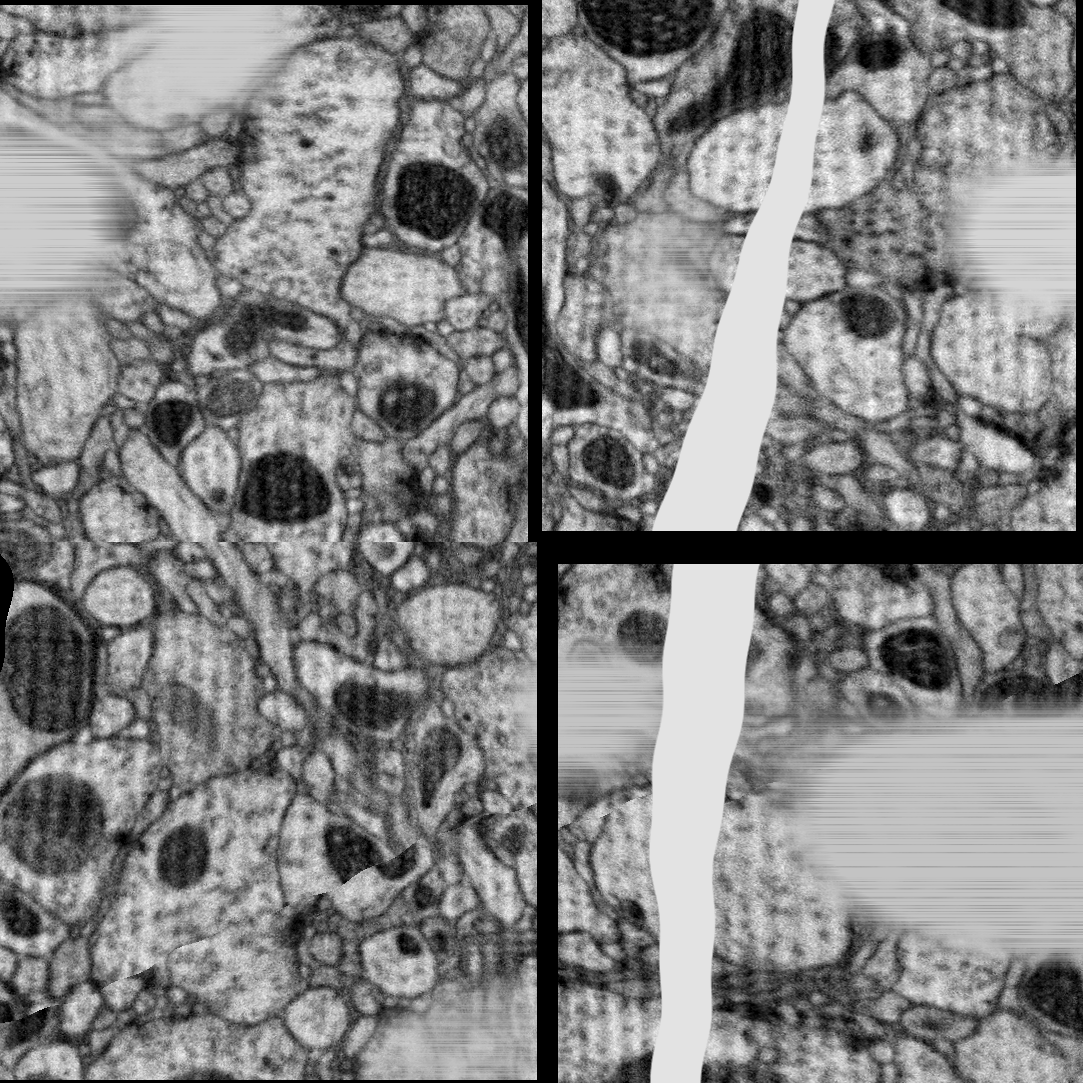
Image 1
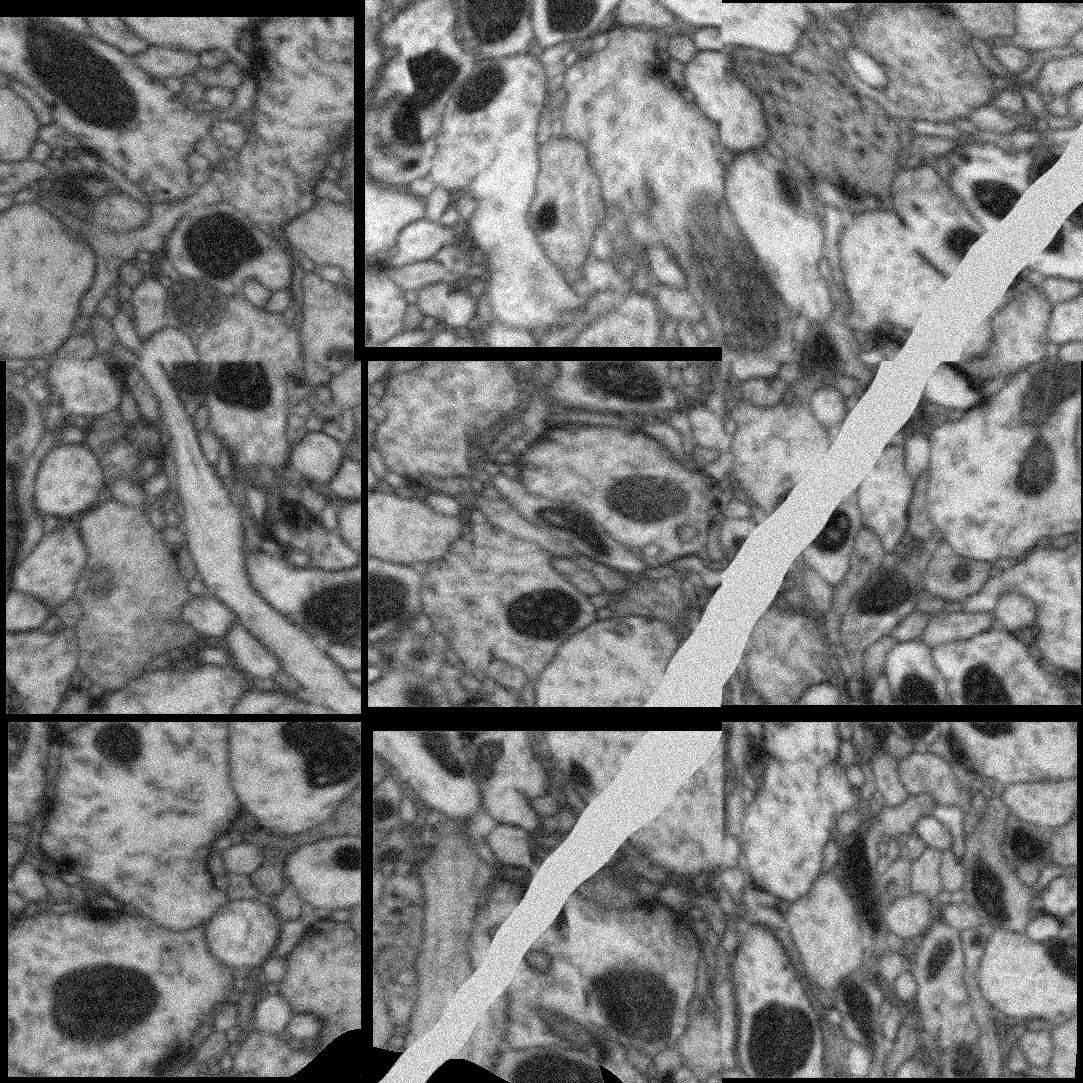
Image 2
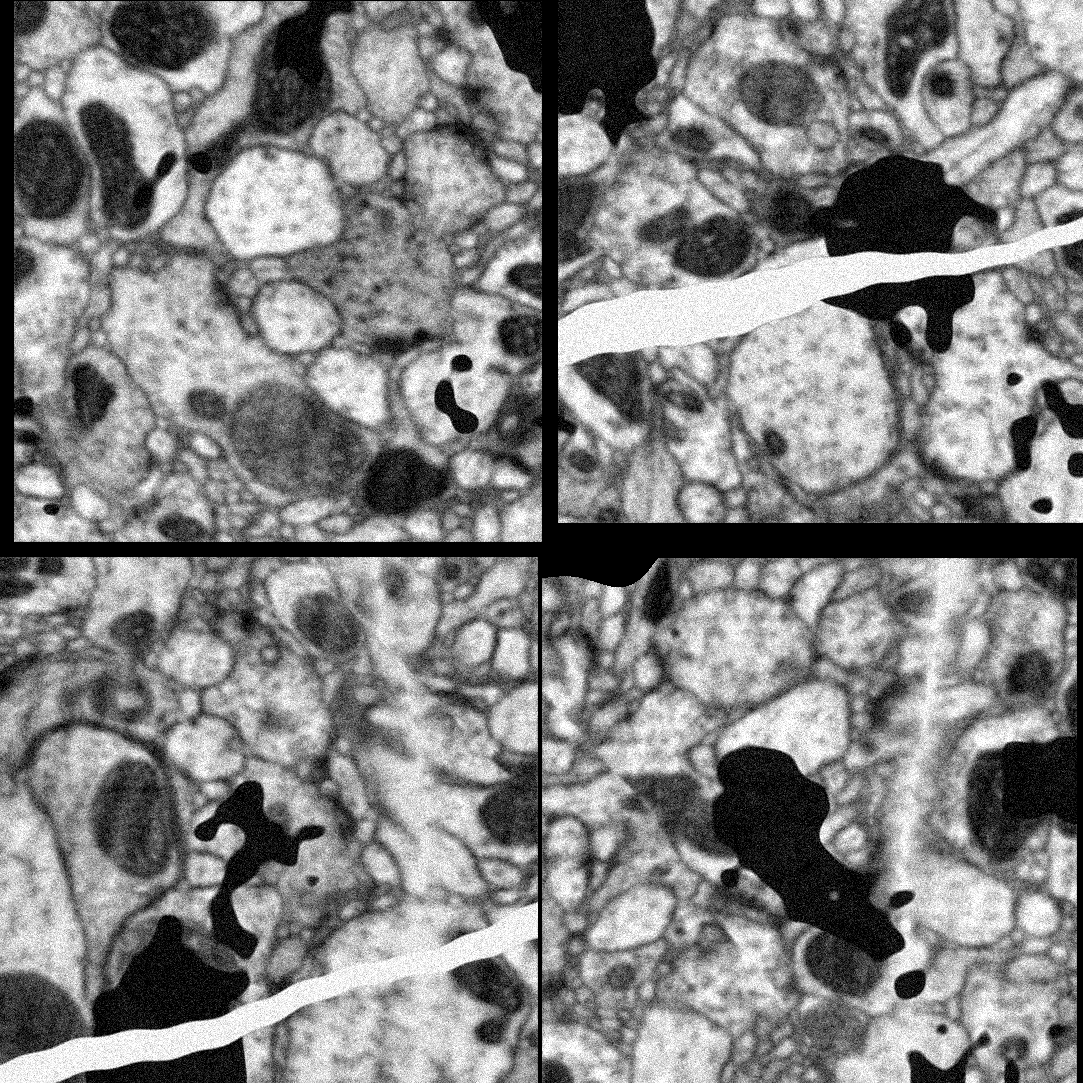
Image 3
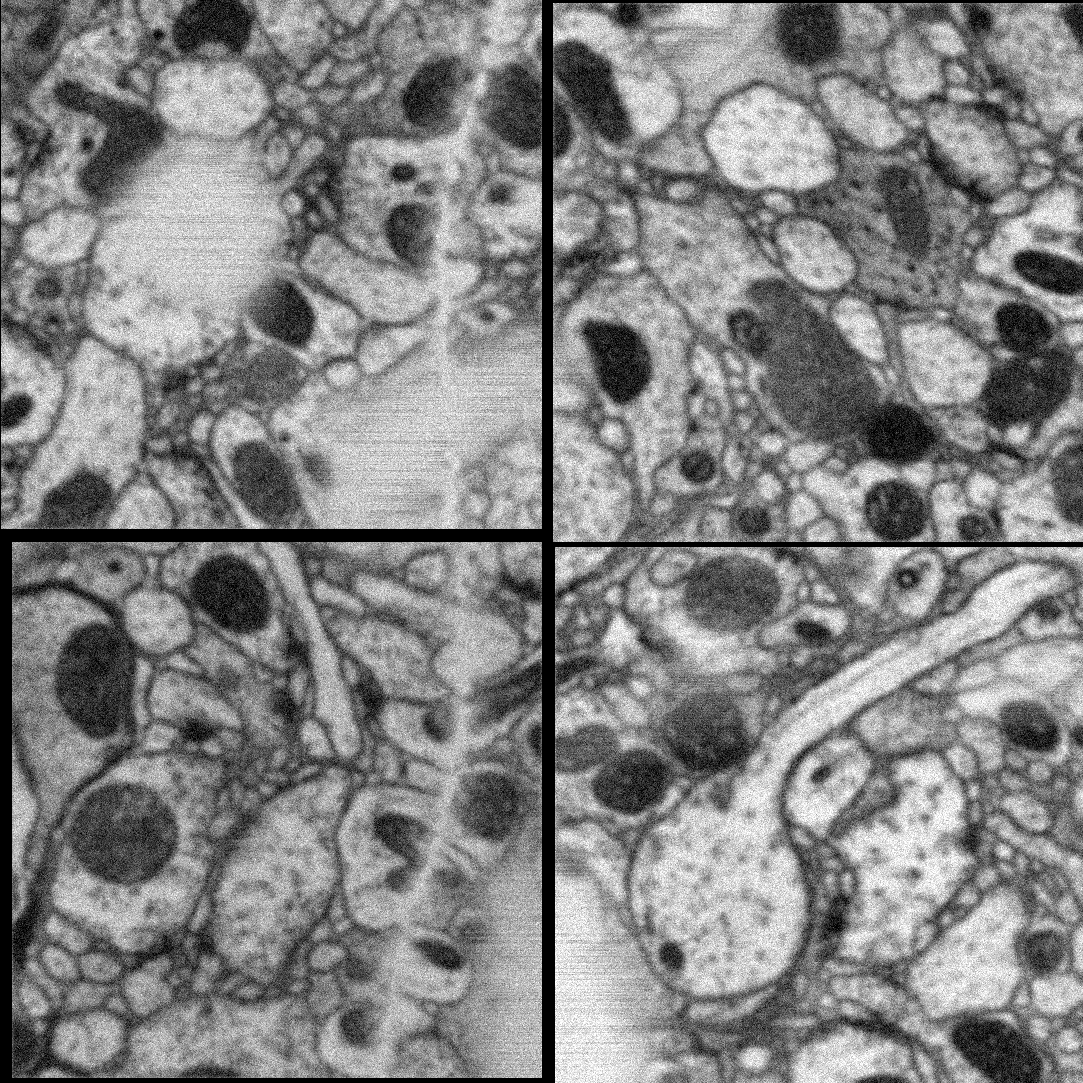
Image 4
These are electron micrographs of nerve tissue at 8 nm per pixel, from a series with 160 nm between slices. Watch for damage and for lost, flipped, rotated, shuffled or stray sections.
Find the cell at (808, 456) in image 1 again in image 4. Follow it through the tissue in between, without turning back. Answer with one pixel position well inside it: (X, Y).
(802, 457)

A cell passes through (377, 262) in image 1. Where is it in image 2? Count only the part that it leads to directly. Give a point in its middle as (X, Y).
(329, 233)

